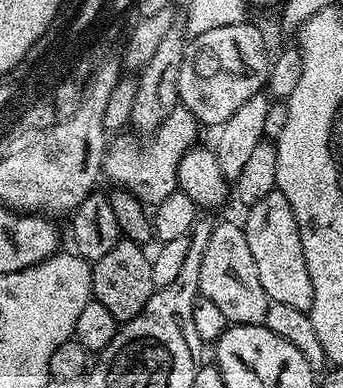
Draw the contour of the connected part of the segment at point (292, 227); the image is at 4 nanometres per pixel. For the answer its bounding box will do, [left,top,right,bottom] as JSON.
[244,192,312,313]

